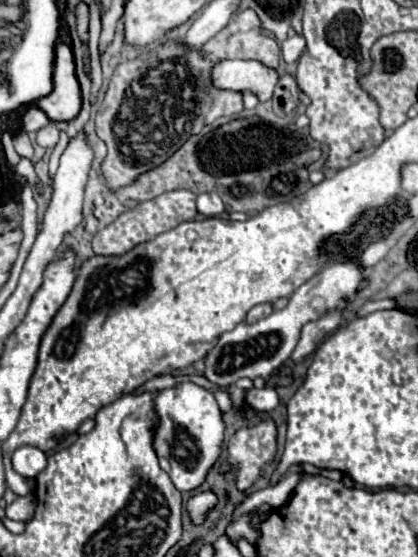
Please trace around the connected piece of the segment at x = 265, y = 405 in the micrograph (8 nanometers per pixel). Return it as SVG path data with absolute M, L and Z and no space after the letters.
M273 387L247 391L247 405L257 409L257 411L269 413L269 411L273 411L277 407L277 403L279 403L279 397L277 397L277 391Z

